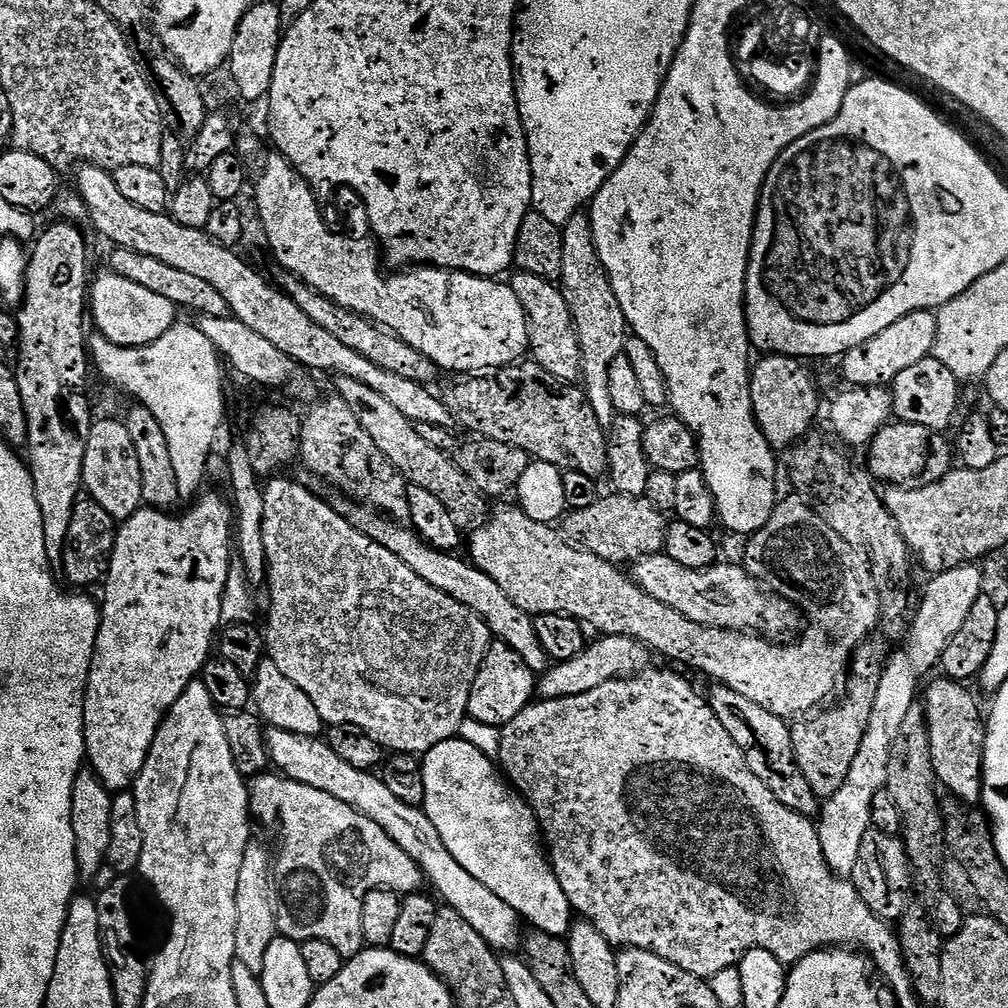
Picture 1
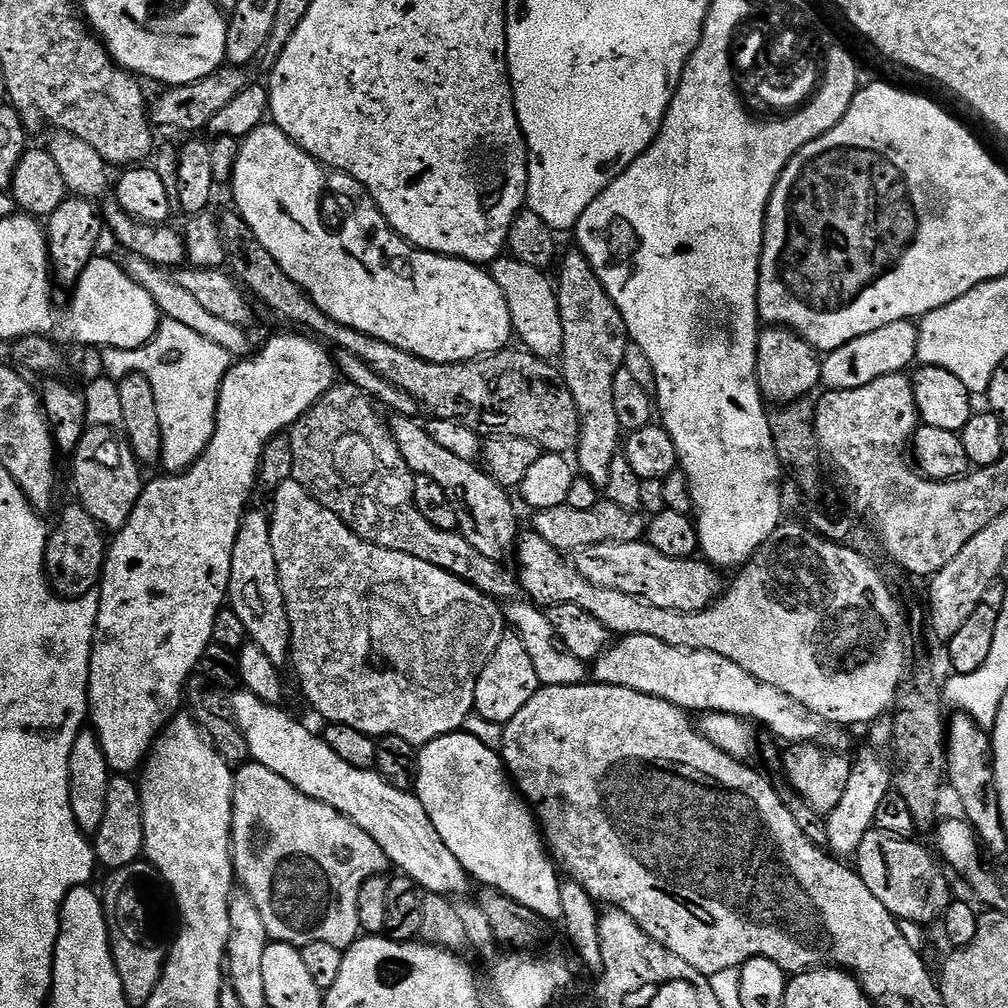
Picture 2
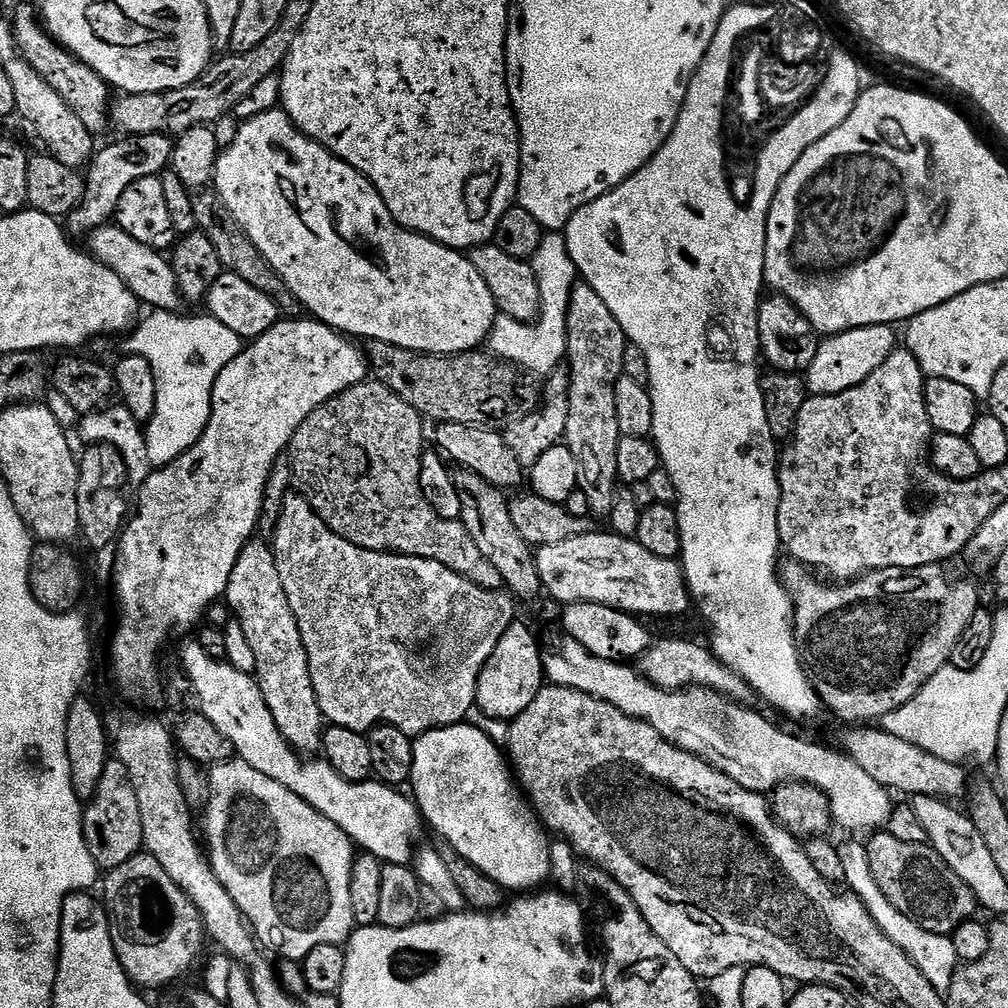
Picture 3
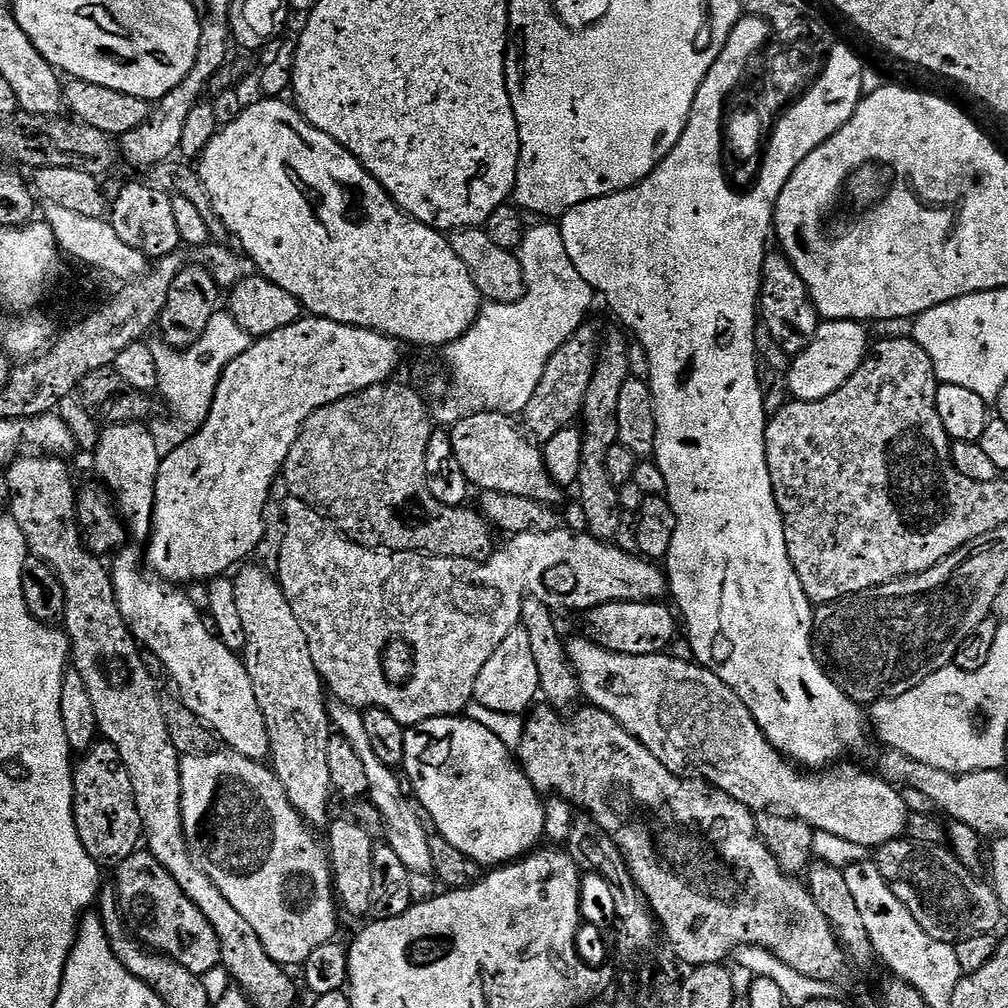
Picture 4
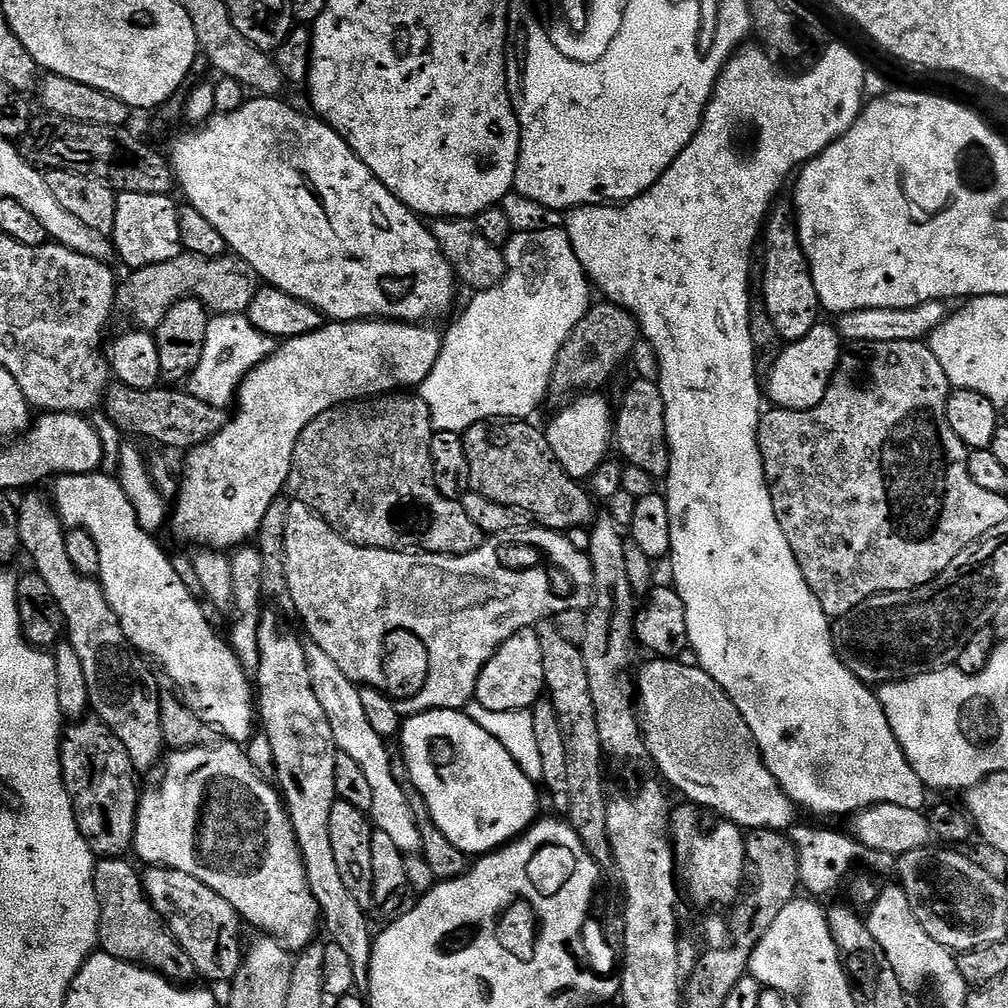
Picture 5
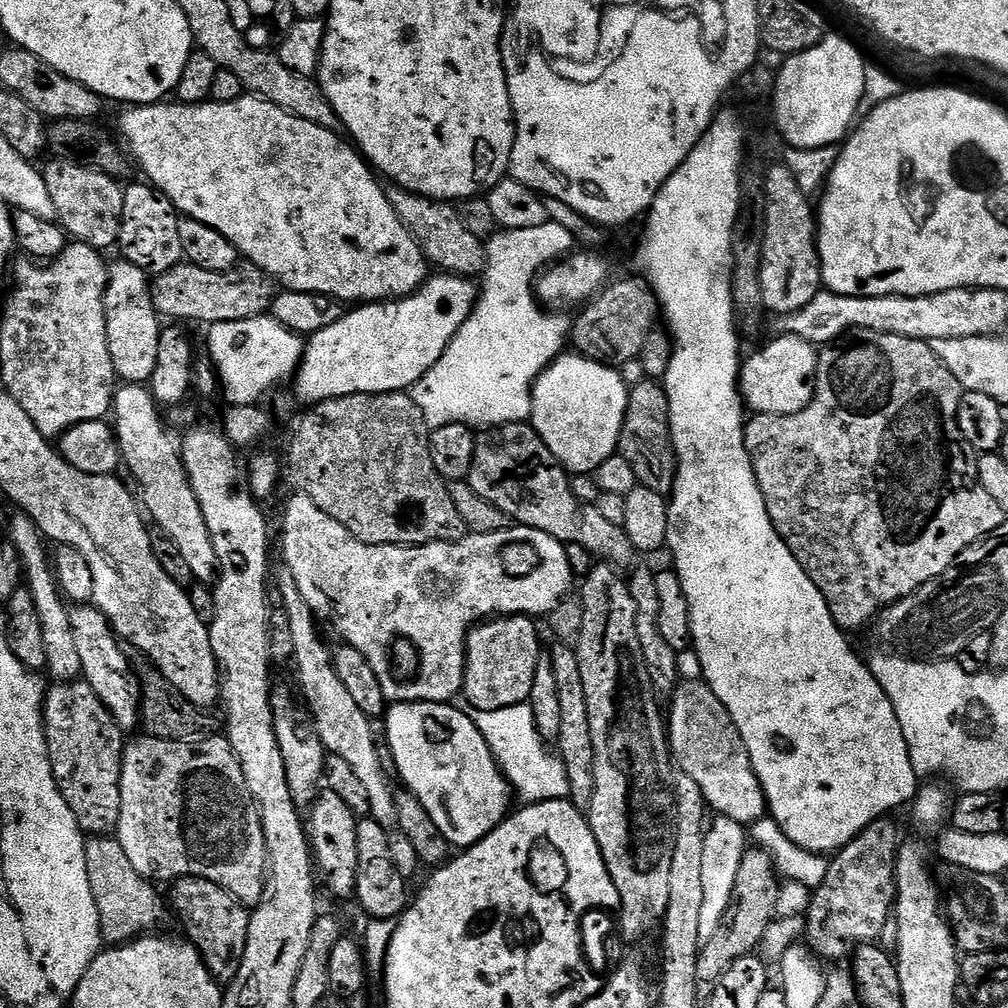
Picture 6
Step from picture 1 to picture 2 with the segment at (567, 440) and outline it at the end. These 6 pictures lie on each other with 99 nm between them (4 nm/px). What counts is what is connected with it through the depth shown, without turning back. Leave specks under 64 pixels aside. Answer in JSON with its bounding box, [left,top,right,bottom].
[220,210,580,454]

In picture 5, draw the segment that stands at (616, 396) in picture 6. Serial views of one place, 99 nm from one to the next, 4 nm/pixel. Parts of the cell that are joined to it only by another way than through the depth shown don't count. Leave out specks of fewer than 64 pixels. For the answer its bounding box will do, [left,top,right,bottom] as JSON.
[546,394,614,482]

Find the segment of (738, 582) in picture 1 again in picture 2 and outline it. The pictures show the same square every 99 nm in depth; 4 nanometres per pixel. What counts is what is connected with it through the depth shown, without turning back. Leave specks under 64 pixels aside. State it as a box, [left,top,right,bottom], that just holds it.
[574,540,722,612]

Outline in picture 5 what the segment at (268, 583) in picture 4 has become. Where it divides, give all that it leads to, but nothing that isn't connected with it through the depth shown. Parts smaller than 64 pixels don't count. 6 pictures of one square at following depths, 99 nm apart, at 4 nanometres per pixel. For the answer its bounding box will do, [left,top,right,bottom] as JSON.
[254,611,373,992]

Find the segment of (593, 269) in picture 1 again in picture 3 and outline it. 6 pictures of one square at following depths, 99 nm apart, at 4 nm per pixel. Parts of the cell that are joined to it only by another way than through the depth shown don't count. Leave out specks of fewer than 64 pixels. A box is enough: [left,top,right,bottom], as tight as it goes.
[563,282,629,517]

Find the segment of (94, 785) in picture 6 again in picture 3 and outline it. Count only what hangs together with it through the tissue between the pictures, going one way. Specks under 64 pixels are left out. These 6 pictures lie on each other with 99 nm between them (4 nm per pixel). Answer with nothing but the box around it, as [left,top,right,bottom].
[84,758,144,870]

